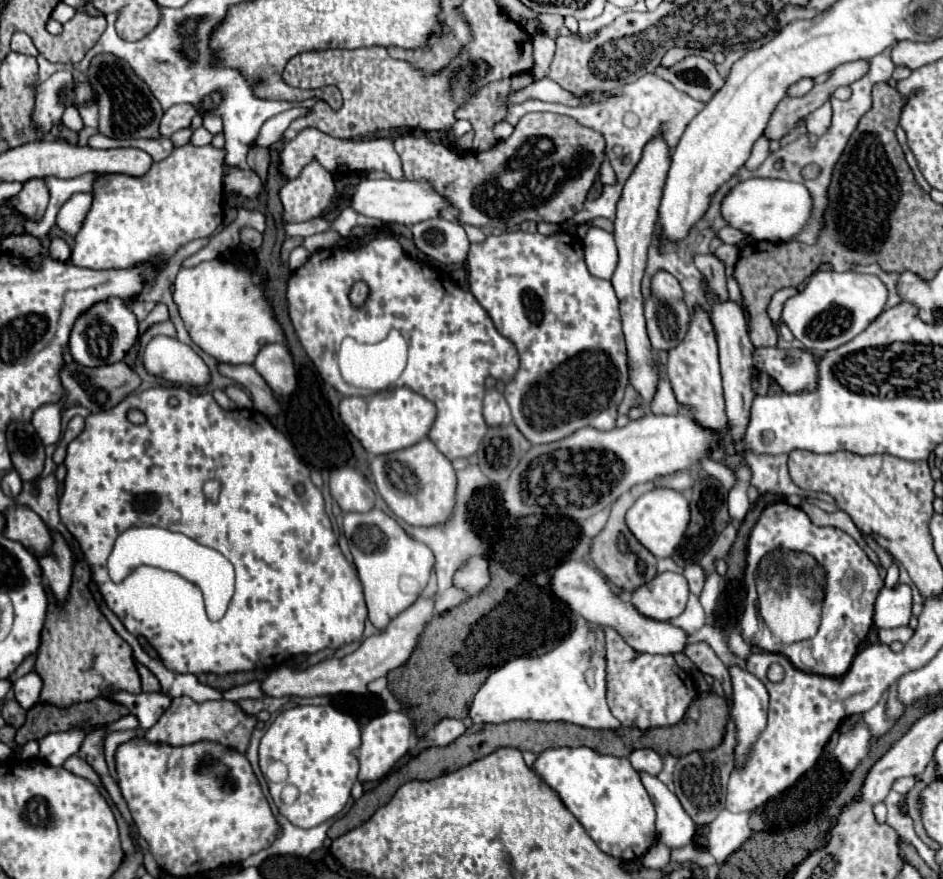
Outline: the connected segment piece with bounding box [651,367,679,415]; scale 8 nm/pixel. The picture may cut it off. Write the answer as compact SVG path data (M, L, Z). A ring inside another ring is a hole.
M661 367L661 383L659 383L655 399L651 403L651 413L655 413L655 415L677 415L679 413L679 403L673 395L671 383L667 383L667 375L665 375L663 367Z

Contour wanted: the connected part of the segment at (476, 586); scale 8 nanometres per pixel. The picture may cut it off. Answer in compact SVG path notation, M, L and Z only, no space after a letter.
M479 557L479 559L471 559L461 571L459 575L455 575L455 583L459 583L459 587L463 587L469 595L477 595L483 587L487 587L489 583L489 575L487 575L487 559Z

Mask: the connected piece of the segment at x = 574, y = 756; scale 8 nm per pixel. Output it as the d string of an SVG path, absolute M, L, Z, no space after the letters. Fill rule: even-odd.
M561 747L539 753L533 769L559 793L565 807L577 817L603 853L633 861L637 857L637 849L639 857L643 857L645 851L657 841L655 807L641 783L639 773L627 759L599 755L589 747Z

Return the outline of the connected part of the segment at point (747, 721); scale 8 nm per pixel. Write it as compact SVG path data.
M731 667L731 681L733 681L733 719L737 725L737 767L743 765L745 753L749 745L759 737L767 723L767 703L769 695L763 683L755 679L751 673L743 671L741 667Z

